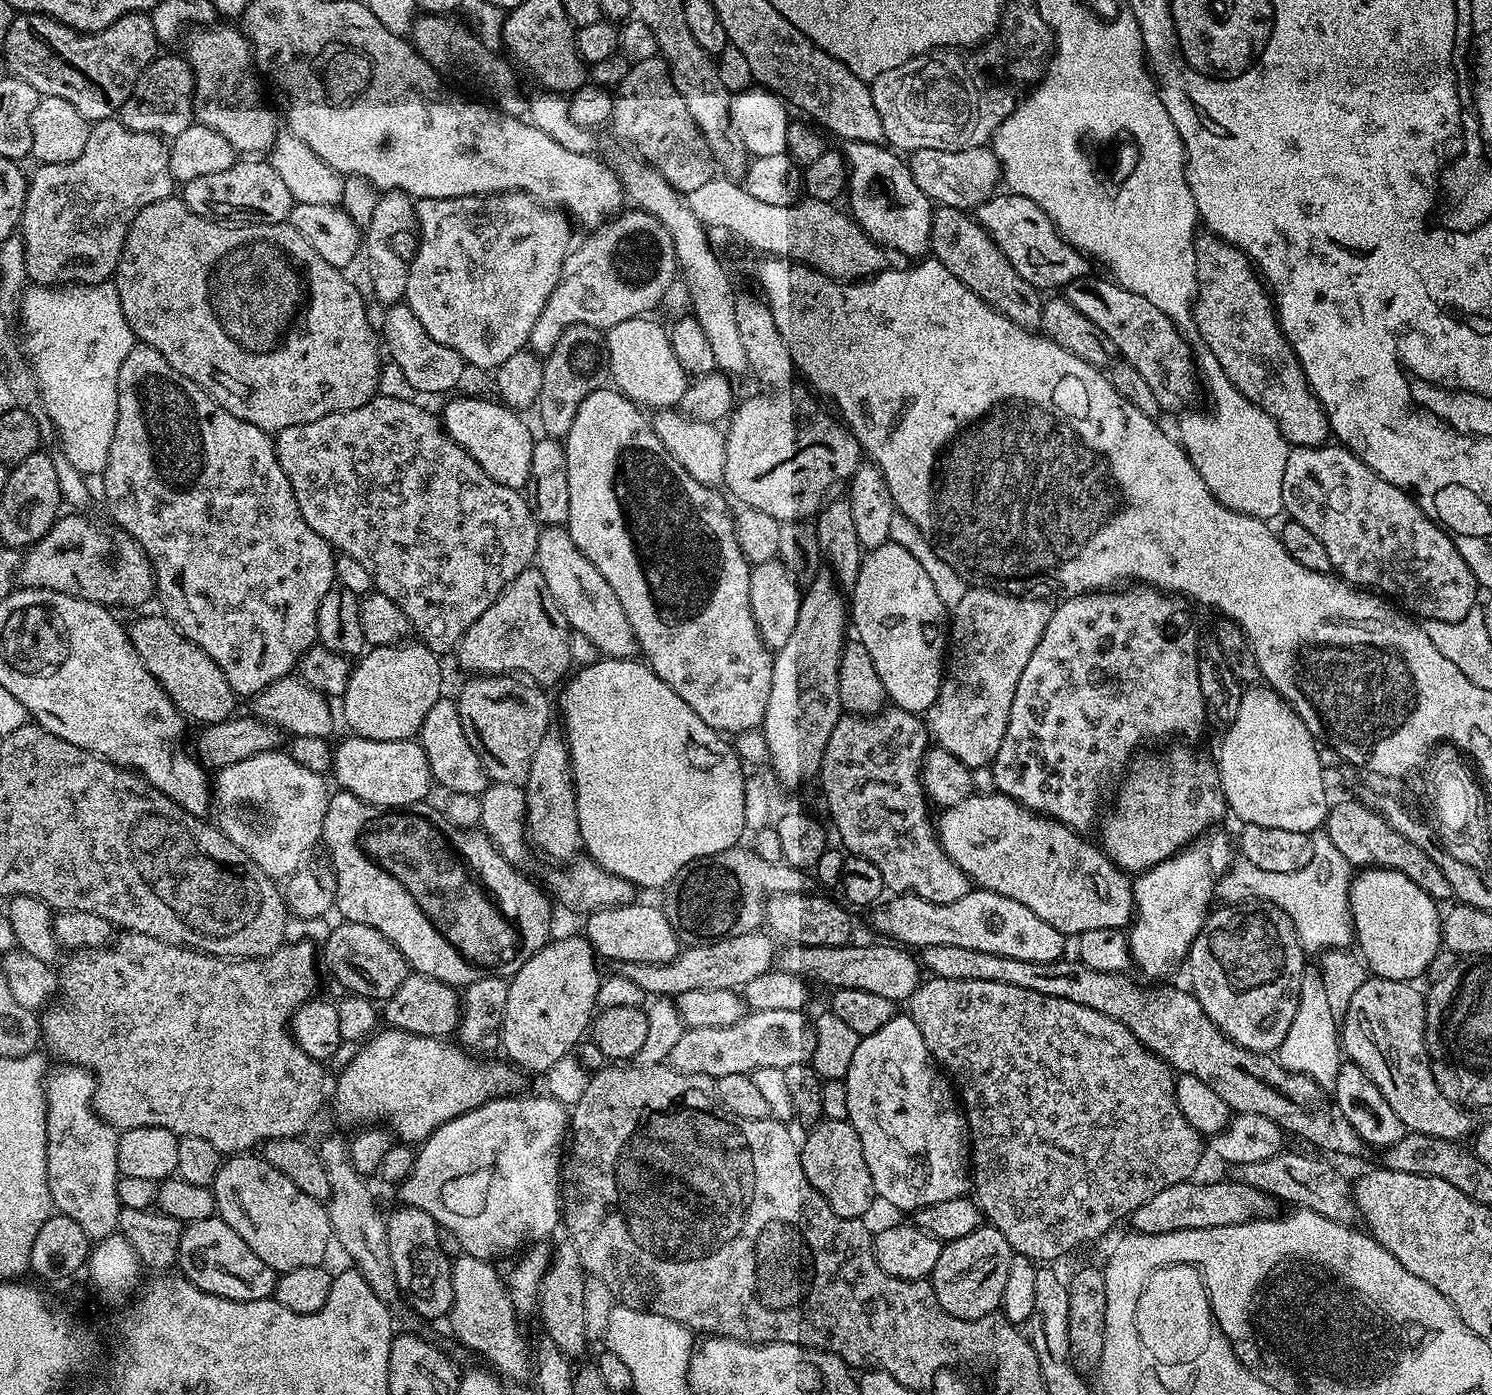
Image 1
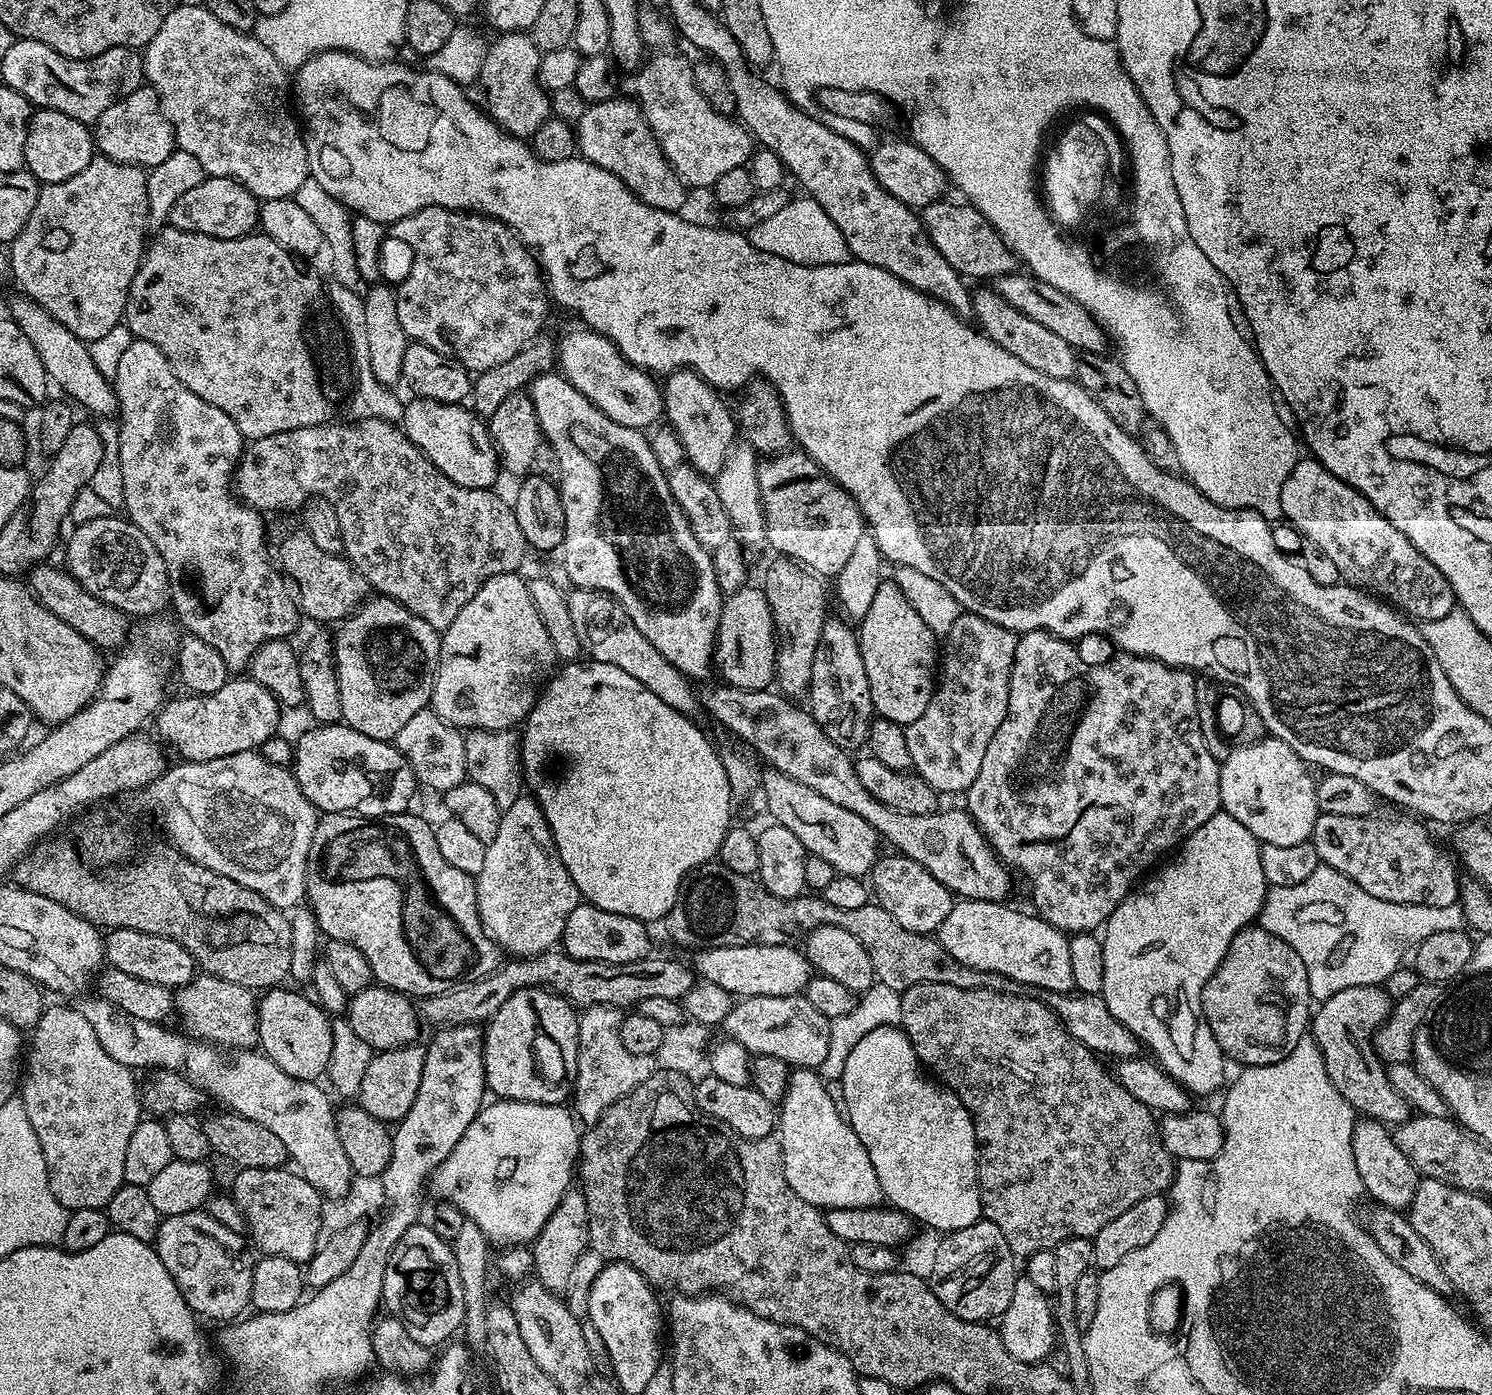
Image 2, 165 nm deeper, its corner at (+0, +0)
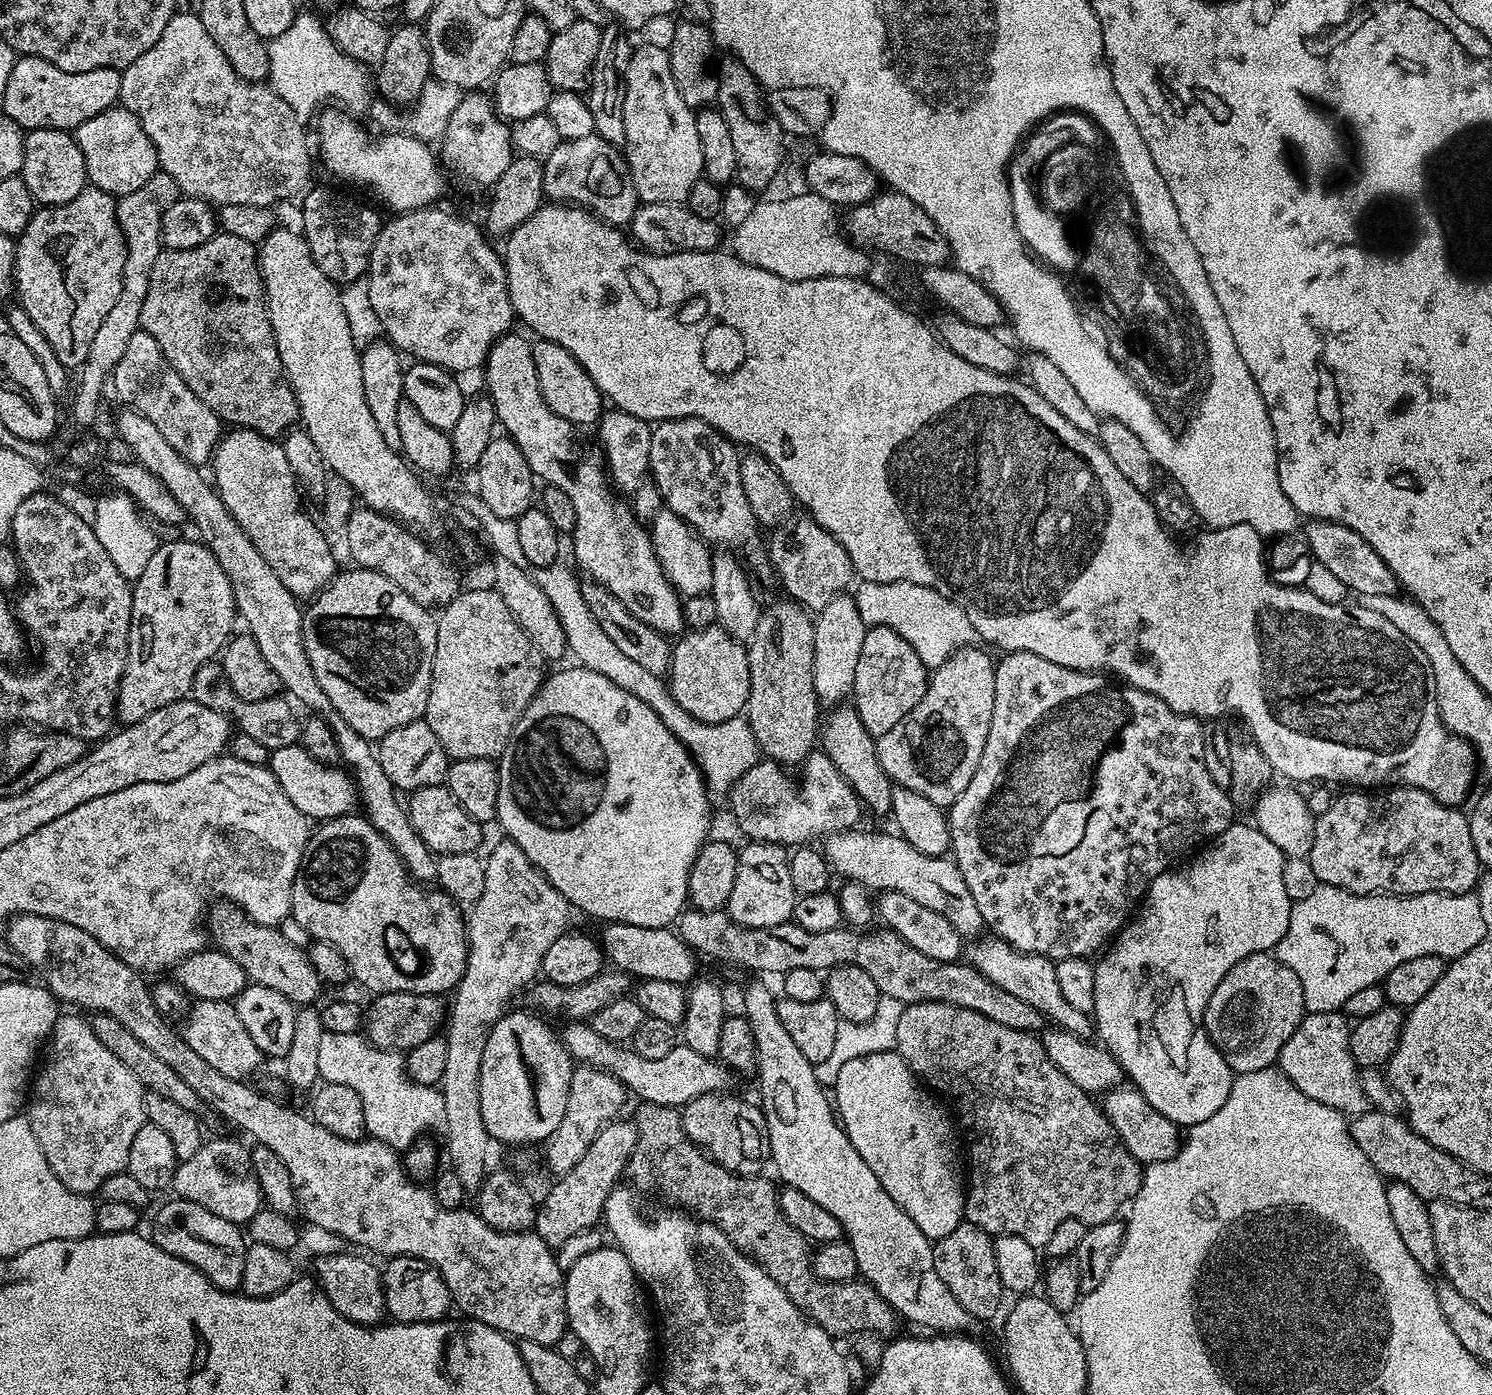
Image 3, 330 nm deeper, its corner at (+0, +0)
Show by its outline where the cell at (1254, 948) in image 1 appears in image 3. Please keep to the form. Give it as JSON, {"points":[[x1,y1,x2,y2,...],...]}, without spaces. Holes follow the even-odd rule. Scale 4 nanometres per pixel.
{"points":[[1255,952,1250,958,1242,958,1242,962,1238,962,1222,982,1218,982,1204,1011,1204,1028,1233,1073,1239,1074,1273,1067,1279,1061,1282,1046,1286,1046,1290,1034,1298,1030,1305,1015,1302,982,1298,982,1298,974,1294,974,1294,970,1272,952]]}

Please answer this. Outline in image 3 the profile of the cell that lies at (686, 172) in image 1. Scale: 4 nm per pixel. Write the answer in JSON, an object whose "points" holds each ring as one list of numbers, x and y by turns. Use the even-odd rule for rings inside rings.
{"points":[[595,134,586,138,561,140,557,148,549,156,543,157,542,161,544,194,549,201,586,208,606,224,631,225,641,201,628,171,625,153,617,145]]}

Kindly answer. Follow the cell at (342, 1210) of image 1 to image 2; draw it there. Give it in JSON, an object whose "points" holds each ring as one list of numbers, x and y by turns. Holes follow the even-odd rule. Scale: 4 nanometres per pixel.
{"points":[[92,995,84,998,89,1000,79,1001,78,1007,90,1026,94,1026,94,1034,98,1034,98,1042,102,1042,102,1048,110,1058,133,1070,148,1068,179,1072,201,1093,208,1095,209,1092,214,1099,224,1103,221,1105,275,1133,286,1146,291,1163,297,1164,293,1165,300,1175,327,1199,338,1200,348,1195,354,1173,338,1138,336,1108,331,1098,319,1088,319,1083,286,1074,286,1070,279,1068,263,1051,242,1048,229,1055,223,1047,179,1031,171,1032,164,1024,134,1018,134,1014,126,1014,126,1010,114,1006,114,1002]]}

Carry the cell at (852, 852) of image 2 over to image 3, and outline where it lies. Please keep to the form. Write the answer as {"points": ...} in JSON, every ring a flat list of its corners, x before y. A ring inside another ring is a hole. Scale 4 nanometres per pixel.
{"points":[[860,831,835,832,823,841,822,851,837,877,845,876,845,881,863,884,869,890,905,894,914,902,947,918,963,939,977,939,985,931,978,904,955,859,923,854,896,832]]}

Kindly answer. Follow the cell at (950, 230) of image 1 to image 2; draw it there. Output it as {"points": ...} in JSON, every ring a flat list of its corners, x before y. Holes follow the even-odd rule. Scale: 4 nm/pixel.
{"points":[[991,287,981,288,984,288,981,292,972,292,972,316,979,331,994,342,998,342,1002,350,1014,354,1014,358,1026,362,1026,366,1034,366,1034,370,1050,378,1071,380,1075,377,1078,356,1069,344,1062,342,1062,338,1058,338,1054,330,1046,330,1046,326,1034,322,1034,318,1026,318,1018,310,1014,310,1014,306,1010,306,1010,302,997,296]]}

